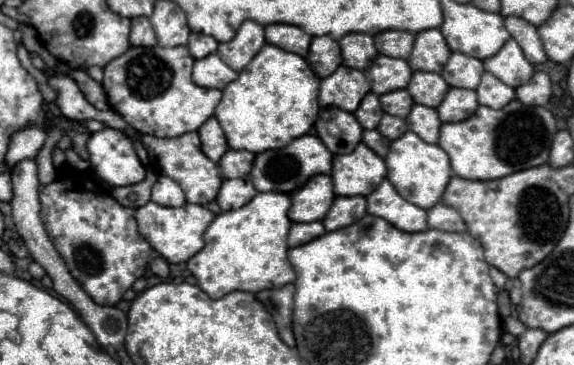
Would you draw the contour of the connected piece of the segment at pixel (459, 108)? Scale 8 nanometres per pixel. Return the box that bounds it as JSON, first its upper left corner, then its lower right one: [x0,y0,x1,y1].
[437,89,479,123]

